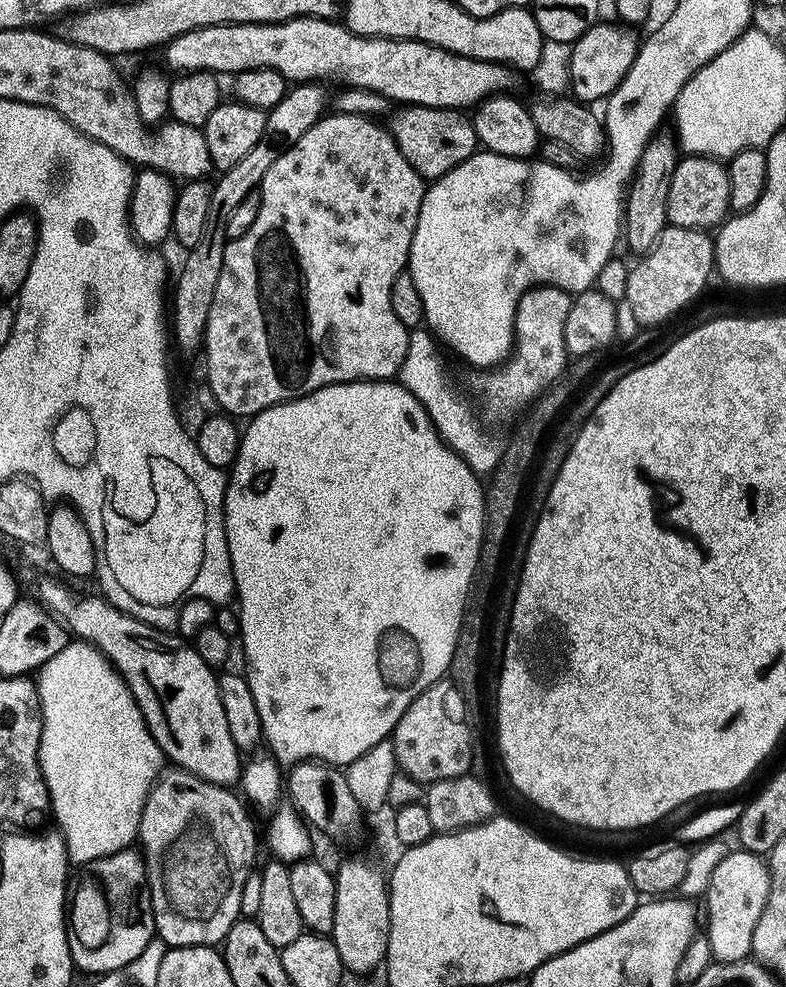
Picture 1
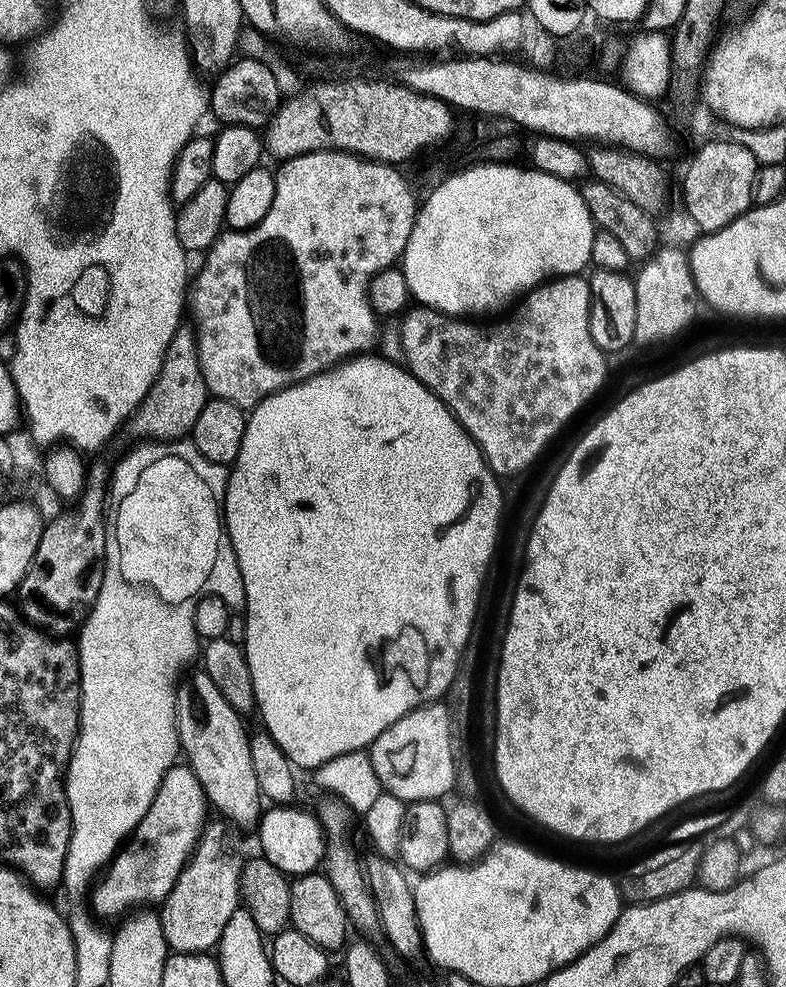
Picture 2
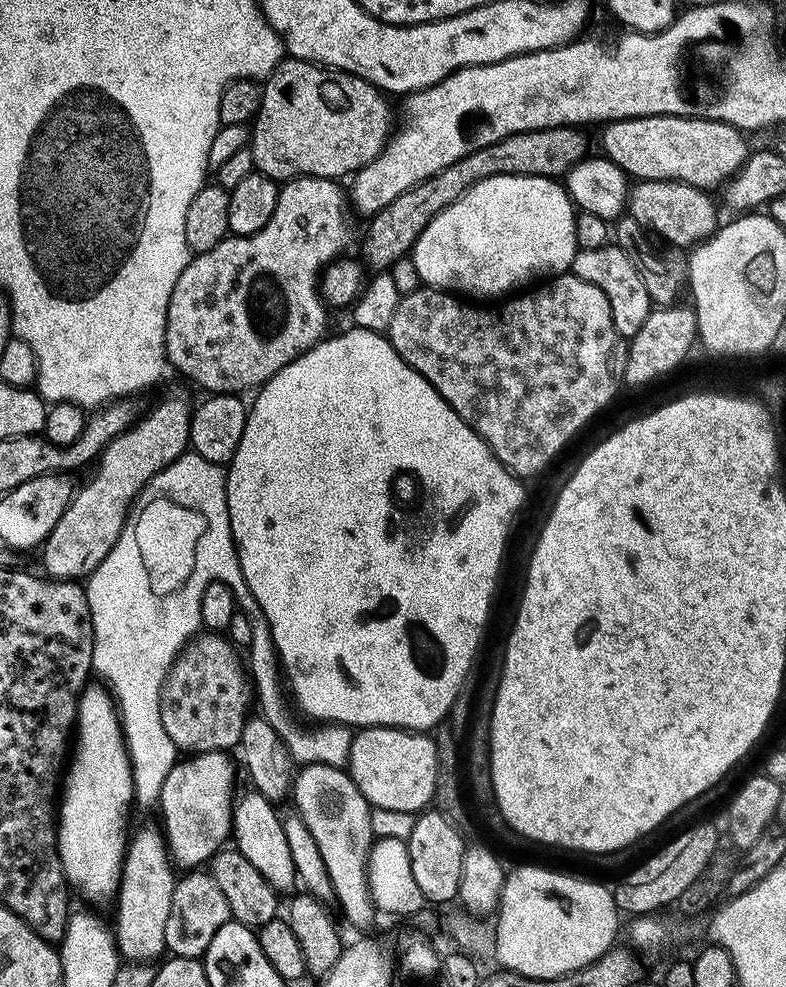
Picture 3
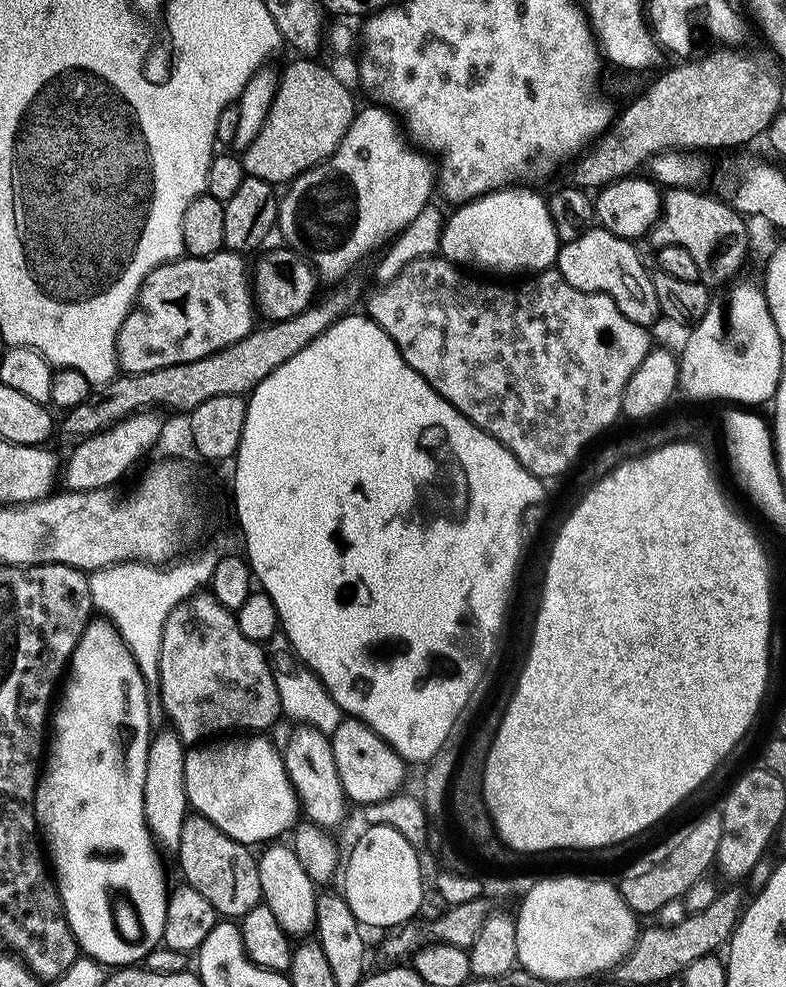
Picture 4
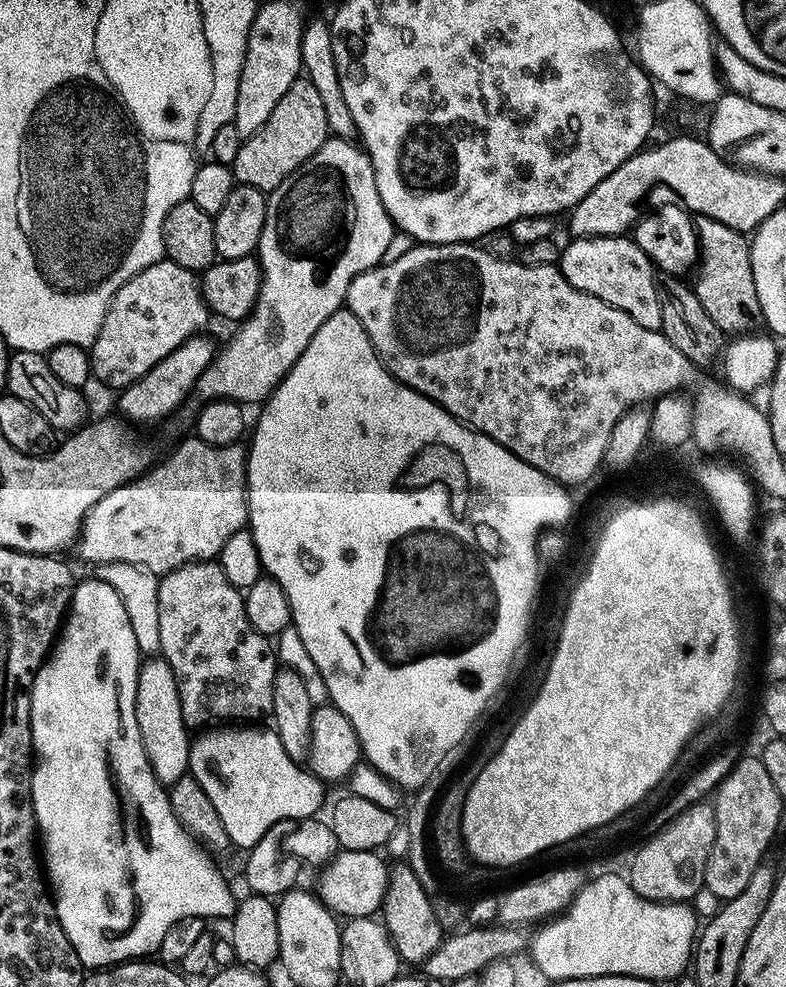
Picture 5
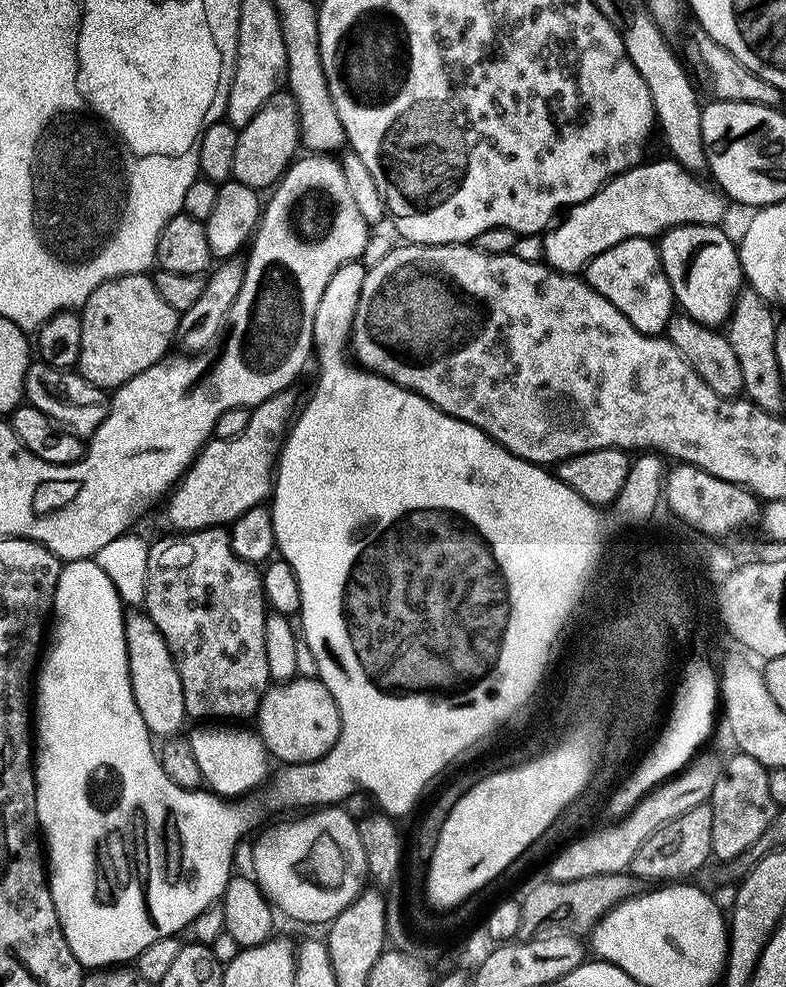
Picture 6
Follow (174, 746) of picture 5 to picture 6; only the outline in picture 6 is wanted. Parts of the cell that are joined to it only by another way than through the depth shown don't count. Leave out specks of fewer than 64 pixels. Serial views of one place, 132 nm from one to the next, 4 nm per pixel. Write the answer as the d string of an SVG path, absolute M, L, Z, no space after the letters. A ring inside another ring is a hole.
M133 611L125 615L124 633L127 642L128 672L131 675L131 688L134 690L135 704L148 731L155 737L172 738L187 721L185 695L182 694L182 682L178 676L176 663L166 646L165 639L157 630L147 613Z

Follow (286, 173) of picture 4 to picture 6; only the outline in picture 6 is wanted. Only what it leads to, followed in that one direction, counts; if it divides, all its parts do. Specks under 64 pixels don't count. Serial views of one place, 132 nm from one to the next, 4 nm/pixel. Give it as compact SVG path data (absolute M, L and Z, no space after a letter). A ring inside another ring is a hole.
M281 90L266 98L262 110L258 110L258 114L254 114L254 118L250 118L250 122L239 129L231 179L257 190L271 189L284 175L289 164L297 159L296 148L300 147L298 106L291 92Z

